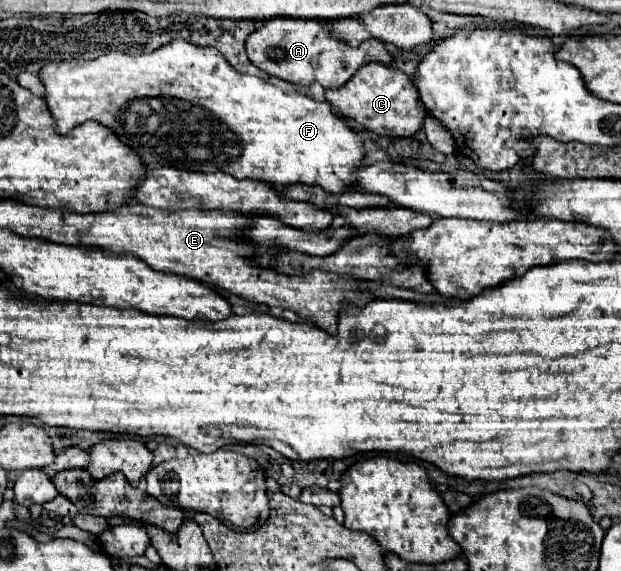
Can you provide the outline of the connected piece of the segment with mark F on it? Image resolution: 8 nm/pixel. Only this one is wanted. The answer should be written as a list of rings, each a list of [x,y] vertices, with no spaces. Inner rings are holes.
[[[182,38],[178,40],[172,40],[164,46],[160,46],[158,50],[150,52],[150,54],[126,54],[126,52],[118,52],[118,50],[112,50],[104,56],[98,56],[94,60],[62,60],[62,62],[46,62],[42,68],[40,68],[40,80],[46,88],[46,104],[48,104],[48,110],[56,122],[56,132],[58,134],[68,134],[74,126],[86,122],[86,120],[94,120],[102,126],[106,126],[108,130],[112,132],[118,132],[118,138],[128,146],[132,148],[134,152],[140,154],[142,162],[146,168],[162,168],[162,166],[174,166],[174,168],[184,168],[184,170],[200,170],[200,172],[226,172],[238,180],[244,180],[244,178],[250,178],[250,180],[262,180],[262,182],[270,182],[274,186],[290,186],[290,184],[308,184],[308,186],[320,186],[324,188],[326,192],[334,192],[334,194],[340,194],[344,192],[350,182],[354,180],[352,178],[352,170],[362,166],[362,156],[364,156],[364,148],[362,148],[362,140],[356,132],[352,132],[340,118],[338,114],[334,114],[332,106],[328,102],[314,102],[312,98],[308,98],[306,94],[302,92],[296,92],[296,90],[280,90],[278,86],[272,86],[270,82],[262,80],[262,78],[256,78],[256,76],[248,76],[248,74],[240,74],[236,72],[224,58],[222,54],[216,50],[216,48],[210,48],[210,46],[196,46],[196,44],[190,44]]]

